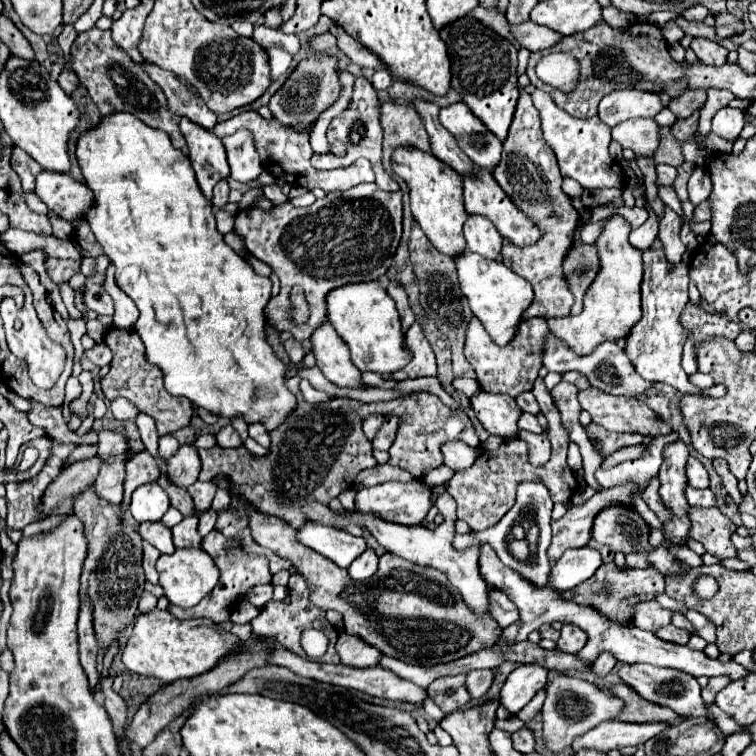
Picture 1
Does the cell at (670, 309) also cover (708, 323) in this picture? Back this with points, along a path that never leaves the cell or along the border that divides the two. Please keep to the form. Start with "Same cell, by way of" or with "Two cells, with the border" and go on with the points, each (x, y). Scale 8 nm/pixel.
Two cells, with the border (690, 301), (685, 306), (684, 312), (680, 317), (682, 325), (689, 331), (682, 353), (682, 365), (685, 372), (688, 372), (690, 375)

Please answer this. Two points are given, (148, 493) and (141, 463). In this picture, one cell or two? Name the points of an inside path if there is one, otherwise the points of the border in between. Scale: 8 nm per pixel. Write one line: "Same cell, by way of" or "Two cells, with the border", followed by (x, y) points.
Two cells, with the border (129, 508), (133, 492), (137, 488), (139, 488), (139, 486), (148, 483), (156, 483)

